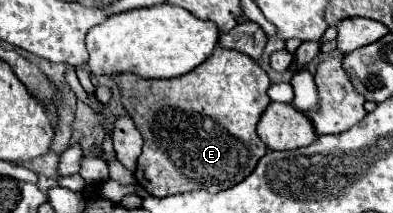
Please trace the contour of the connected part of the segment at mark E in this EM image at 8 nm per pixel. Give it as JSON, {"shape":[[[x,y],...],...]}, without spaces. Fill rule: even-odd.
{"shape":[[[215,47],[207,61],[203,61],[191,73],[175,79],[143,79],[133,73],[125,73],[117,75],[115,81],[121,87],[123,105],[145,141],[137,165],[141,167],[147,181],[137,183],[145,187],[153,197],[167,197],[195,189],[219,193],[251,175],[259,159],[267,153],[267,145],[259,139],[255,129],[263,111],[271,103],[267,95],[271,79],[259,63],[241,51]]]}

